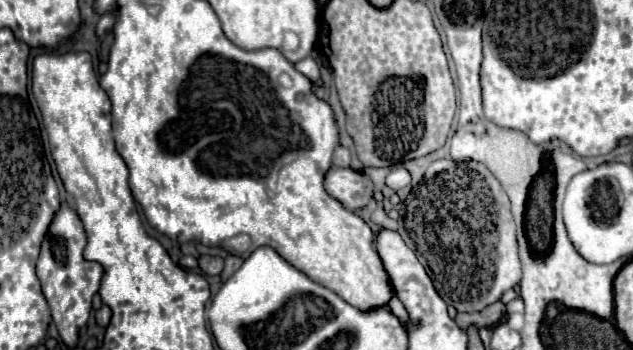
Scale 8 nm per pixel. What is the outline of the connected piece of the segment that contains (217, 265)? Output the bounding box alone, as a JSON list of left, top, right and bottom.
[199,256,223,276]

